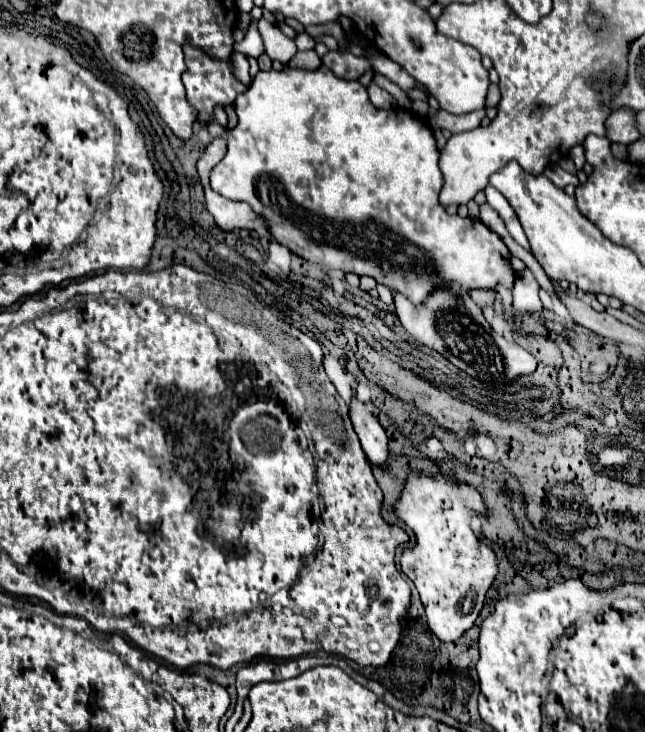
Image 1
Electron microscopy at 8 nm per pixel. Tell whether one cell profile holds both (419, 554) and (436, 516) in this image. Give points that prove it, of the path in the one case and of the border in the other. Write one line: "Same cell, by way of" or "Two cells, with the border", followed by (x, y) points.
Same cell, by way of (429, 536)

